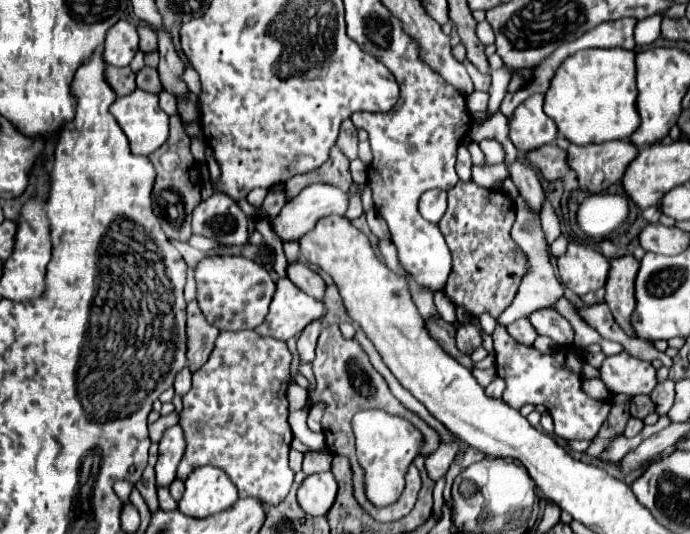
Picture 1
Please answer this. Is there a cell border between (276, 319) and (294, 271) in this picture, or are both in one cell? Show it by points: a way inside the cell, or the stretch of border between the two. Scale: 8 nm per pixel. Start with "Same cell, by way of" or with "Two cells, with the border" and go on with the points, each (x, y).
Two cells, with the border (288, 277), (305, 294), (323, 301)

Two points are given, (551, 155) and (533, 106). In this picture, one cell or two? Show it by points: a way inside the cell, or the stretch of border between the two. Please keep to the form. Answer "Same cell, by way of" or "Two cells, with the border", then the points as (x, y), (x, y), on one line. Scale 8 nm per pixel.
Two cells, with the border (523, 155), (529, 153), (531, 150), (534, 150), (535, 148), (540, 148), (541, 146), (546, 146), (547, 144), (552, 144), (555, 142)

